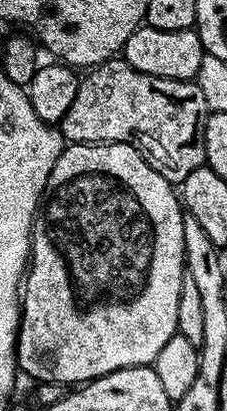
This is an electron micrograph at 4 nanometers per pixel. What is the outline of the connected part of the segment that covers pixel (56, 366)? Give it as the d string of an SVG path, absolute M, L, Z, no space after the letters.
M87 143L67 144L62 150L52 175L42 191L40 212L34 219L34 232L30 239L30 264L24 278L24 288L20 293L20 320L18 323L18 343L16 365L35 382L50 381L71 387L81 386L88 381L108 375L112 371L131 369L137 365L153 366L156 355L160 355L164 343L172 339L178 331L176 306L180 303L182 276L186 274L186 252L184 251L184 206L175 186L160 171L149 165L138 150L131 145L107 145Z

